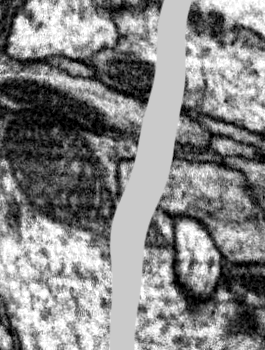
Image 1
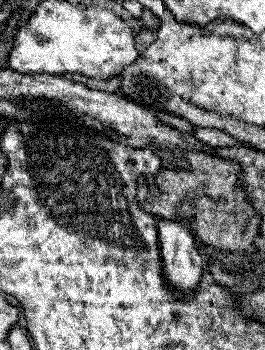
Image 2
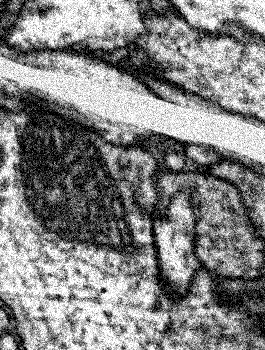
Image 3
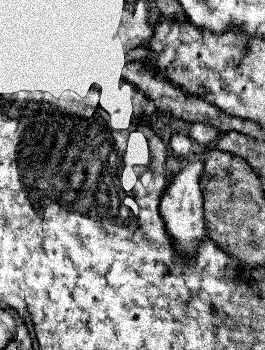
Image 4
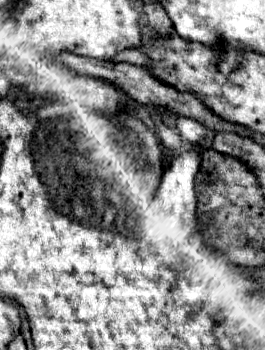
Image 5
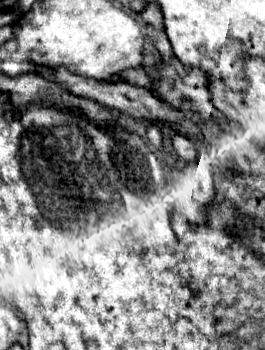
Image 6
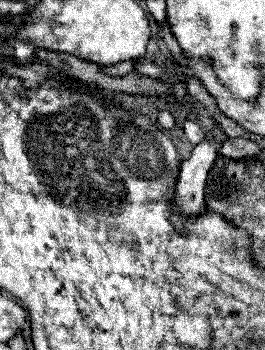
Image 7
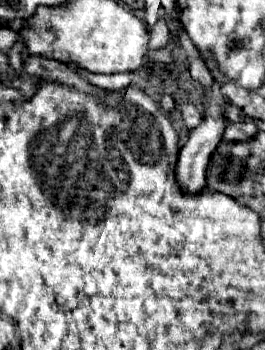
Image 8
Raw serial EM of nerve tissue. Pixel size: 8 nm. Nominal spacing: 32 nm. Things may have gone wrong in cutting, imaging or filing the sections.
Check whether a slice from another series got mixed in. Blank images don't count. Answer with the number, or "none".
none

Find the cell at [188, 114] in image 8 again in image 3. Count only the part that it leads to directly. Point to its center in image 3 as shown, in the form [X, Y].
[204, 157]

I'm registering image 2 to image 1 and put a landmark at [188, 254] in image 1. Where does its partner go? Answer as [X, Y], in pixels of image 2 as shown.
[171, 258]

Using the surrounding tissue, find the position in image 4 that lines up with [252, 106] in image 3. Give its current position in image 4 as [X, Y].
[248, 106]

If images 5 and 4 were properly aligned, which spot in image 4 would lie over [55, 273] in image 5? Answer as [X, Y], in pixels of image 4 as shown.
[49, 258]

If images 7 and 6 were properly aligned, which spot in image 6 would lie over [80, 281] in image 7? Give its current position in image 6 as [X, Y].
[80, 291]

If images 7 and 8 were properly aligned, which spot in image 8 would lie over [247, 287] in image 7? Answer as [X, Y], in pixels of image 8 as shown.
[246, 274]

